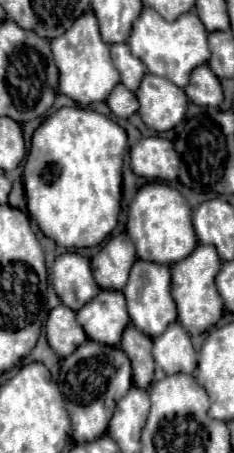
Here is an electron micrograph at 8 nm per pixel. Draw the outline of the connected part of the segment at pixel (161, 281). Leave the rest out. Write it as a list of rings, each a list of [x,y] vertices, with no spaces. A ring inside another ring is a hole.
[[[135,261],[129,281],[123,289],[123,295],[127,299],[127,309],[133,325],[139,331],[145,331],[149,337],[161,335],[169,323],[177,319],[177,309],[173,307],[173,299],[169,295],[169,267],[159,265],[159,263],[149,263],[149,261]]]

